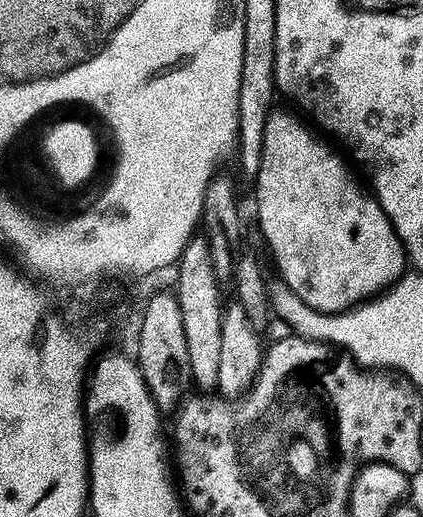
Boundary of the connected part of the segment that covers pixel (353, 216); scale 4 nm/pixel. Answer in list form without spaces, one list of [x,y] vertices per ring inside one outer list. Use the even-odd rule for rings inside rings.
[[[280,110],[270,112],[267,118],[267,126],[263,134],[263,158],[261,159],[259,174],[255,181],[256,188],[257,220],[261,223],[261,232],[265,235],[266,242],[269,243],[269,252],[273,255],[274,262],[277,263],[276,275],[304,304],[311,306],[316,312],[336,314],[370,299],[371,292],[368,292],[365,288],[353,288],[353,284],[349,280],[389,280],[388,282],[396,282],[401,279],[403,273],[406,271],[407,257],[405,255],[405,247],[401,245],[401,240],[397,236],[392,222],[387,218],[387,214],[381,208],[381,204],[376,196],[370,194],[366,189],[365,193],[357,185],[357,180],[349,173],[348,166],[323,141],[316,140],[295,117],[288,116],[287,113],[280,112]]]

